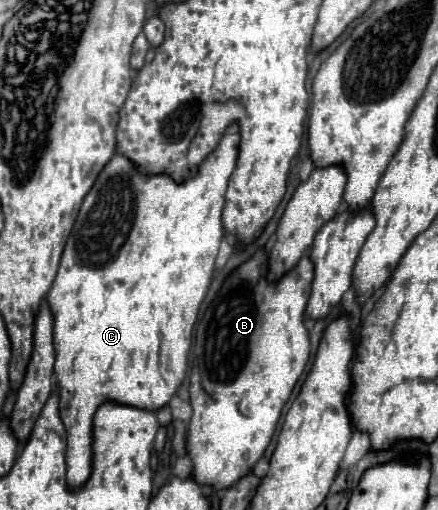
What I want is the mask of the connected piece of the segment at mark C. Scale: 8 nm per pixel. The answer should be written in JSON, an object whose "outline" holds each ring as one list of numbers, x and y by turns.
{"outline":[[230,124,216,150,210,152,206,156,206,160,198,166,196,176,190,176,182,182,176,182,170,174,142,174,138,172,136,164,132,160,128,160,126,156,122,156,120,152,116,152,110,162,102,168,102,172,98,174,92,190,86,194,76,224,72,228,72,234,66,242,62,260,60,260,60,268,56,274,56,280,46,296,48,306,54,314,54,350,56,350,56,364,54,364,54,372,58,378,58,390,60,390,60,418,66,426,68,432,68,452,66,452,66,466,68,466,68,484,70,488,78,488,82,486,92,470,92,418,96,414,96,408,100,404,104,404,106,400,114,400,120,404,128,404,128,406,136,406,136,408,146,408,146,410,158,410,164,404,168,404,168,400,172,398,172,394,178,390,178,386,182,384,184,376,186,376,186,368,188,368,188,350,192,344,192,328,198,316,198,308,200,302,204,300,210,280,212,280,212,272,214,272,214,260,224,236,224,226,222,226,222,208,224,208,224,194,228,188,228,180,230,174,236,168,236,160,238,160,238,144,240,144,240,134,238,134,238,124]]}

